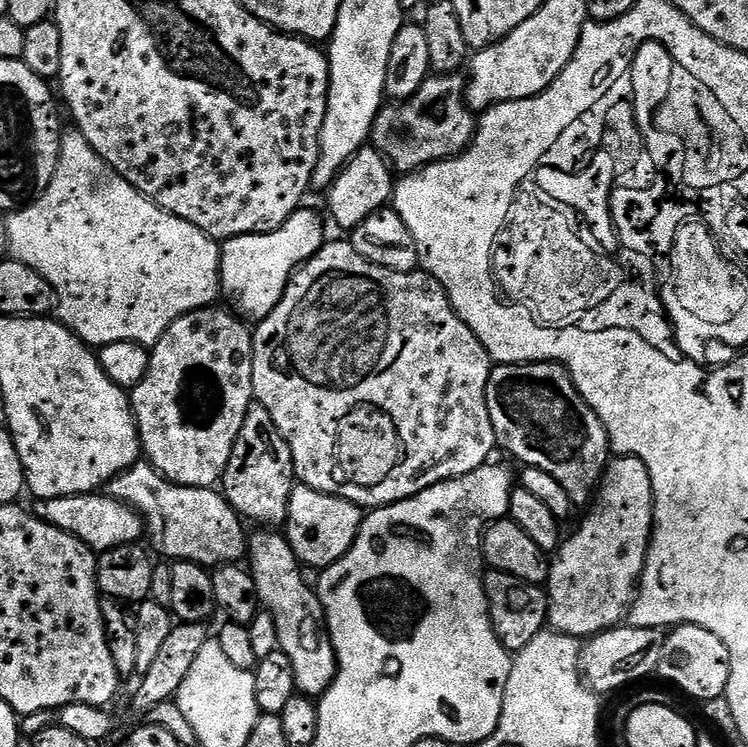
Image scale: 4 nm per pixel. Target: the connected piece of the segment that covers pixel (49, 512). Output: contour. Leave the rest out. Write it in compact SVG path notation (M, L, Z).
M84 492L80 496L59 496L37 503L34 511L48 524L58 526L58 530L66 530L86 542L93 552L99 554L114 546L135 544L143 541L146 536L144 519L135 508L115 500L107 494Z

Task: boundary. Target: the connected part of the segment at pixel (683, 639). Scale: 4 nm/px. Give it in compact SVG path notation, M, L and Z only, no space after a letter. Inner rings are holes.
M681 624L667 633L658 672L674 687L681 688L686 695L693 696L699 702L718 700L728 691L732 673L730 650L726 650L722 638L710 634L710 630L693 624Z

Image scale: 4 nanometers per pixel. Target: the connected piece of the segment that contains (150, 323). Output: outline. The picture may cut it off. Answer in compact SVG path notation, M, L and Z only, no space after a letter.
M65 131L61 135L60 157L58 158L58 166L54 170L54 178L50 182L50 186L33 204L28 204L26 207L20 208L7 217L7 255L13 260L17 260L34 270L38 270L38 274L42 274L42 278L46 278L46 282L50 282L50 286L56 295L56 312L58 313L60 323L72 329L85 344L89 346L103 346L105 344L126 342L129 340L135 344L155 346L162 338L162 334L166 334L168 327L174 322L178 322L178 318L182 318L199 308L206 308L217 303L218 297L221 295L221 245L209 238L202 230L198 230L198 226L194 226L190 222L186 222L182 218L170 214L166 209L159 208L153 200L143 196L133 184L126 182L117 172L105 164L104 159L93 150L90 142L86 142L86 138L80 131L71 131Z

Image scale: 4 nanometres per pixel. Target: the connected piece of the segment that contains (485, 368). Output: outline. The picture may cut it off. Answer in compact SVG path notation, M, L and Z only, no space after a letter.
M347 239L336 240L325 243L323 248L318 250L318 254L314 254L308 259L305 264L301 264L295 272L292 273L292 281L286 286L286 290L282 294L282 298L278 302L276 309L268 315L264 320L259 321L255 325L252 334L252 365L254 366L254 378L252 379L252 394L255 403L266 406L266 410L270 410L270 418L274 418L274 426L278 426L278 430L288 440L288 445L292 451L294 458L294 466L296 467L296 479L301 484L310 486L314 490L320 491L321 488L336 488L336 480L332 480L332 436L336 436L336 420L340 420L340 416L344 416L344 412L348 412L348 404L356 404L356 400L376 400L376 404L384 404L384 408L388 408L388 412L392 412L392 417L395 417L395 422L401 426L407 425L407 420L410 423L416 424L416 436L409 435L408 439L408 464L404 464L404 468L400 468L400 472L396 472L396 480L392 480L392 492L384 492L384 500L388 504L397 504L411 496L417 496L422 490L426 490L435 484L441 484L443 480L453 480L462 474L470 474L470 470L478 470L484 464L489 463L493 459L492 451L497 451L496 435L494 434L494 426L490 422L490 410L486 406L486 386L490 382L490 374L494 367L494 361L488 355L486 346L482 346L482 342L478 342L478 338L474 334L474 330L470 330L470 326L466 326L466 322L462 322L462 318L454 310L454 306L450 302L450 298L446 294L446 290L433 276L428 275L423 270L414 272L399 272L398 270L390 270L386 266L378 266L374 262L370 262L366 258L362 258L362 254L358 254L358 250L354 250L354 246Z

